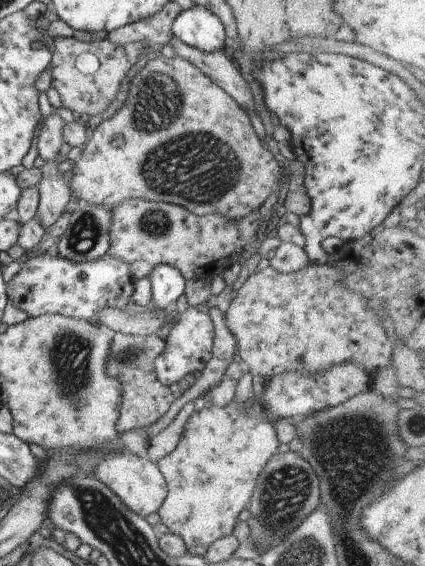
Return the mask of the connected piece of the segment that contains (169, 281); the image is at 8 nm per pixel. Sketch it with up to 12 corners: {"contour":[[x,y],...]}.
{"contour":[[158,263],[148,280],[151,308],[173,309],[185,278]]}

